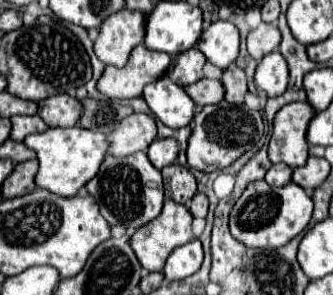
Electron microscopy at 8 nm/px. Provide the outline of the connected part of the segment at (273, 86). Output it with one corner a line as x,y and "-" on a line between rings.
279,51
265,55
255,71
255,85
263,89
269,97
277,97
287,89
289,67

